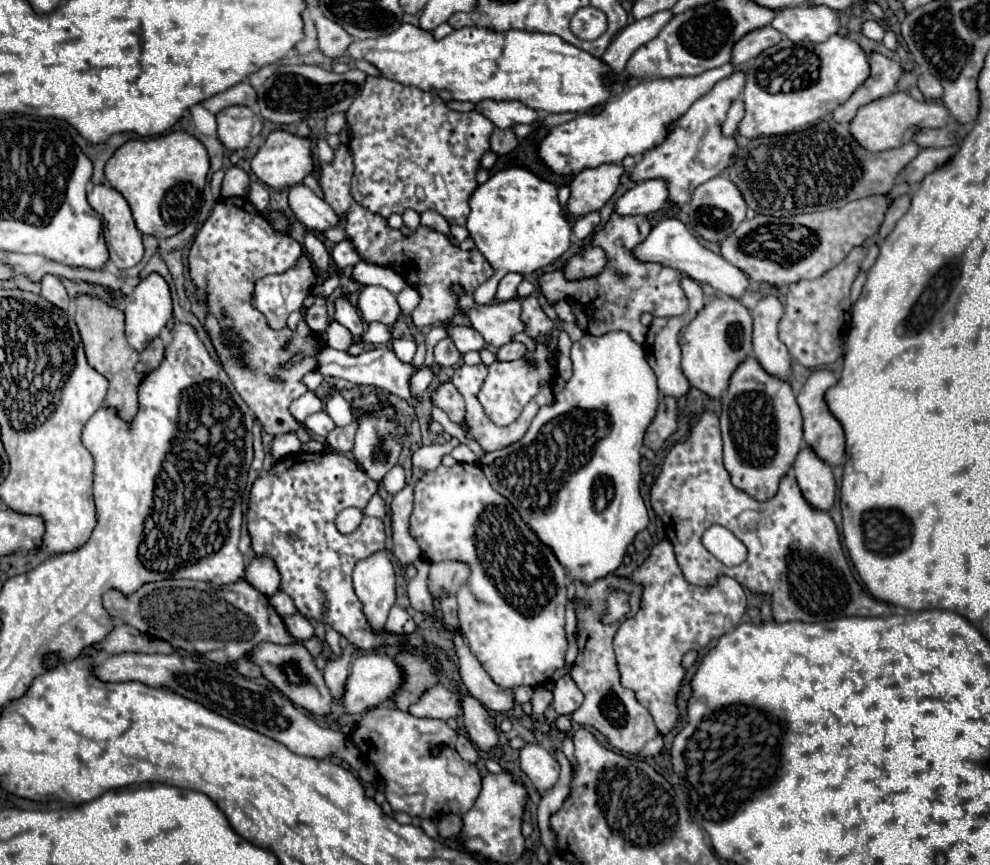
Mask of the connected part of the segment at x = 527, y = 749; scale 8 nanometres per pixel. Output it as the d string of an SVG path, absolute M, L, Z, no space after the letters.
M526 744L520 750L520 768L528 774L540 794L548 792L560 774L560 764L556 758L538 744Z

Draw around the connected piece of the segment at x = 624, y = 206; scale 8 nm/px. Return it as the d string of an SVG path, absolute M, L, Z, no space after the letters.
M654 178L636 184L622 198L616 200L616 212L620 216L636 216L636 214L652 214L662 210L668 204L668 182Z

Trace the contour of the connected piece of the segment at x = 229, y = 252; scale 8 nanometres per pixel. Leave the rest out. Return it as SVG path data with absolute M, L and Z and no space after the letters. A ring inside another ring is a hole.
M222 198L194 238L188 254L188 270L192 284L206 294L208 316L204 328L236 392L256 414L264 432L272 436L294 432L298 440L306 444L310 442L310 432L290 414L290 404L308 392L302 380L316 370L316 352L320 352L324 344L304 318L294 330L288 326L280 330L268 328L264 314L252 304L256 280L294 268L300 256L302 246L292 236L278 236L248 198ZM296 354L304 358L284 368Z

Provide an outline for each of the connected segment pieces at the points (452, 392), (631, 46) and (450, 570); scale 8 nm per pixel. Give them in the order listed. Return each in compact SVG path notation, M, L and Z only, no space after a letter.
M446 382L446 384L440 384L438 392L434 394L432 402L436 406L440 406L452 422L456 424L462 424L464 422L464 398L460 396L460 392L452 386L452 382Z
M670 10L664 12L656 12L648 18L642 20L634 20L632 24L628 24L608 46L608 50L604 52L602 60L604 64L608 64L608 68L612 68L612 72L622 72L626 62L630 60L630 56L646 42L650 42L660 28L672 18Z
M452 560L452 562L432 562L430 564L430 582L428 582L428 590L432 596L440 596L442 590L454 594L462 584L466 584L470 576L470 568L468 564L460 562L460 560Z

